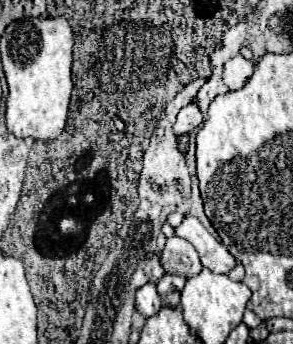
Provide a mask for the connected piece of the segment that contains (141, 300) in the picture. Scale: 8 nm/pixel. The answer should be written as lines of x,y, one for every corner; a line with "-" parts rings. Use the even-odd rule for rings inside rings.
147,282
135,292
135,308
143,316
155,316
161,310
161,296
157,294
157,288
153,282

